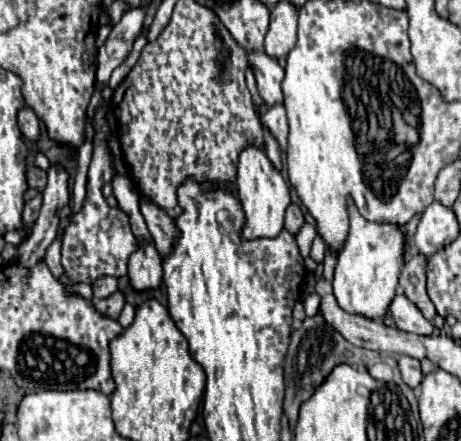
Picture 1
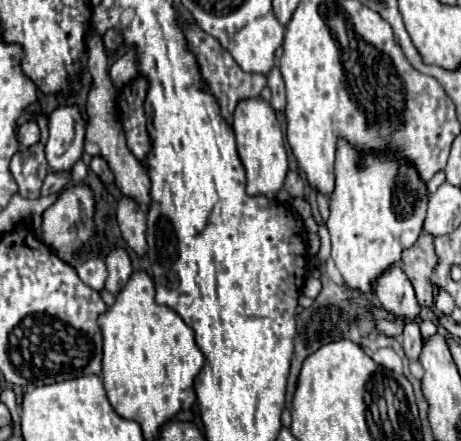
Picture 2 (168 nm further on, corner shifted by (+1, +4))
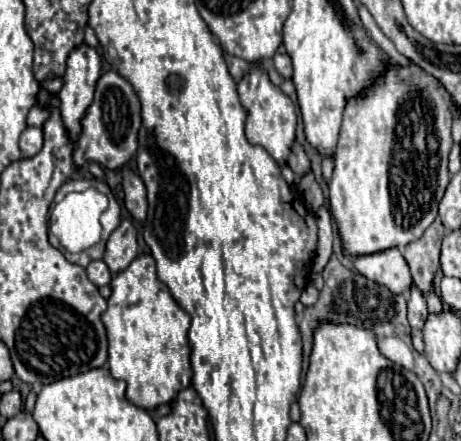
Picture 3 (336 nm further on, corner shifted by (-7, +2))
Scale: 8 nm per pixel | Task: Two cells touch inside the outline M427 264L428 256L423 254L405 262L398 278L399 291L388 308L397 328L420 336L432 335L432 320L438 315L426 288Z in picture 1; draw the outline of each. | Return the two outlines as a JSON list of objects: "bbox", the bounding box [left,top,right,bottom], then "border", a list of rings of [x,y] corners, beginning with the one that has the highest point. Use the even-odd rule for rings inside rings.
[{"bbox":[398,254,437,320],"border":[[[415,254],[405,262],[398,278],[398,287],[417,308],[420,308],[427,320],[434,320],[437,316],[435,305],[431,302],[426,288],[426,268],[428,256]]]},{"bbox":[388,291,433,336],"border":[[[398,291],[388,308],[395,325],[404,332],[418,334],[420,336],[429,336],[433,332],[432,321],[423,316],[420,308],[414,304],[403,291]]]}]

